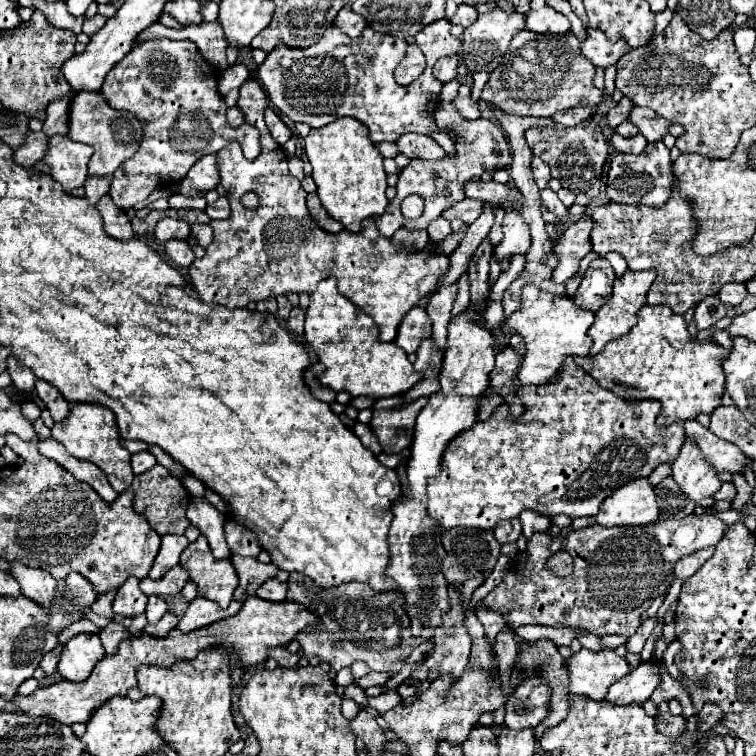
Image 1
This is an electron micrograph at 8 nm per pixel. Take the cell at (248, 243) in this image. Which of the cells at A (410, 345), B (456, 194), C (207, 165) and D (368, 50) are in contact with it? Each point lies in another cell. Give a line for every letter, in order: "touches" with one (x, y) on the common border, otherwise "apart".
A: touches (401, 320)
B: touches (377, 230)
C: touches (217, 168)
D: touches (263, 88)

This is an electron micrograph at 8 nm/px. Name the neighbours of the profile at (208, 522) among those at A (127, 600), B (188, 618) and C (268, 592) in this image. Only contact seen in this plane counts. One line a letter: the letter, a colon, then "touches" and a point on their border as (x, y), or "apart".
A: apart
B: apart
C: apart

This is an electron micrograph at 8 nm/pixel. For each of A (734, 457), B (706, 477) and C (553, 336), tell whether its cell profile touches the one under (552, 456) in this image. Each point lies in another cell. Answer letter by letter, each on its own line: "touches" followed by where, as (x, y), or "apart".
A: touches (683, 430)
B: touches (677, 452)
C: touches (555, 374)

